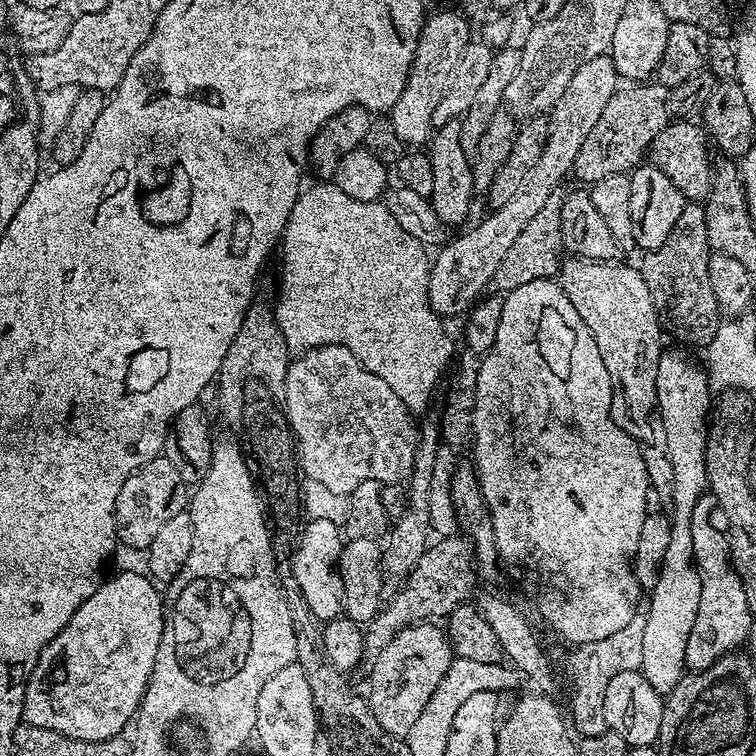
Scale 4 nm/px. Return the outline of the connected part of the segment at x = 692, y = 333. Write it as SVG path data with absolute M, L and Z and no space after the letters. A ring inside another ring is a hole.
M686 202L682 206L682 214L678 214L678 222L674 222L674 230L670 230L670 238L654 251L644 252L644 261L638 264L646 290L650 290L661 329L684 346L708 345L722 322L720 307L710 287L709 255L703 203Z

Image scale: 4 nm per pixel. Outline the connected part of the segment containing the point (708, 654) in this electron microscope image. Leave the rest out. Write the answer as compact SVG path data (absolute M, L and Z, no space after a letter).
M701 503L694 507L690 527L693 536L693 558L701 576L701 602L697 617L694 618L693 629L686 641L685 652L686 665L693 672L706 670L714 666L714 662L737 651L743 645L740 643L751 634L754 624L750 606L746 606L742 582L732 565L728 537L725 529L717 524L708 524L708 512Z

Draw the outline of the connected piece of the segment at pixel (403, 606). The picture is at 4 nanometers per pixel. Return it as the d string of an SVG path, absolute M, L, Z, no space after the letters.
M464 536L441 537L437 539L436 544L432 543L419 556L415 566L409 569L410 576L406 586L389 602L385 603L376 613L376 617L370 620L363 631L364 635L364 655L365 661L376 660L378 654L390 644L393 638L402 629L408 628L414 623L427 621L432 614L440 615L440 618L446 618L460 604L467 603L472 597L476 578L472 572L474 565L474 547L472 542Z

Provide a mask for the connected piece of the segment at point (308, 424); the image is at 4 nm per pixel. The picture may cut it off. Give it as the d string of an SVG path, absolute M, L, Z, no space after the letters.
M322 344L319 348L310 348L307 352L297 355L289 363L288 372L282 381L283 388L284 404L282 402L282 411L288 418L288 427L291 428L294 437L299 471L307 479L314 482L322 482L322 485L326 486L331 492L347 494L354 491L362 482L376 480L381 486L388 486L388 484L394 483L395 480L402 478L404 480L412 475L413 456L416 450L417 438L417 429L414 427L414 422L412 426L413 417L410 415L407 406L398 398L398 394L394 394L394 390L390 390L390 386L386 386L386 382L382 382L382 378L378 378L378 374L366 370L364 363L346 346L341 344Z

